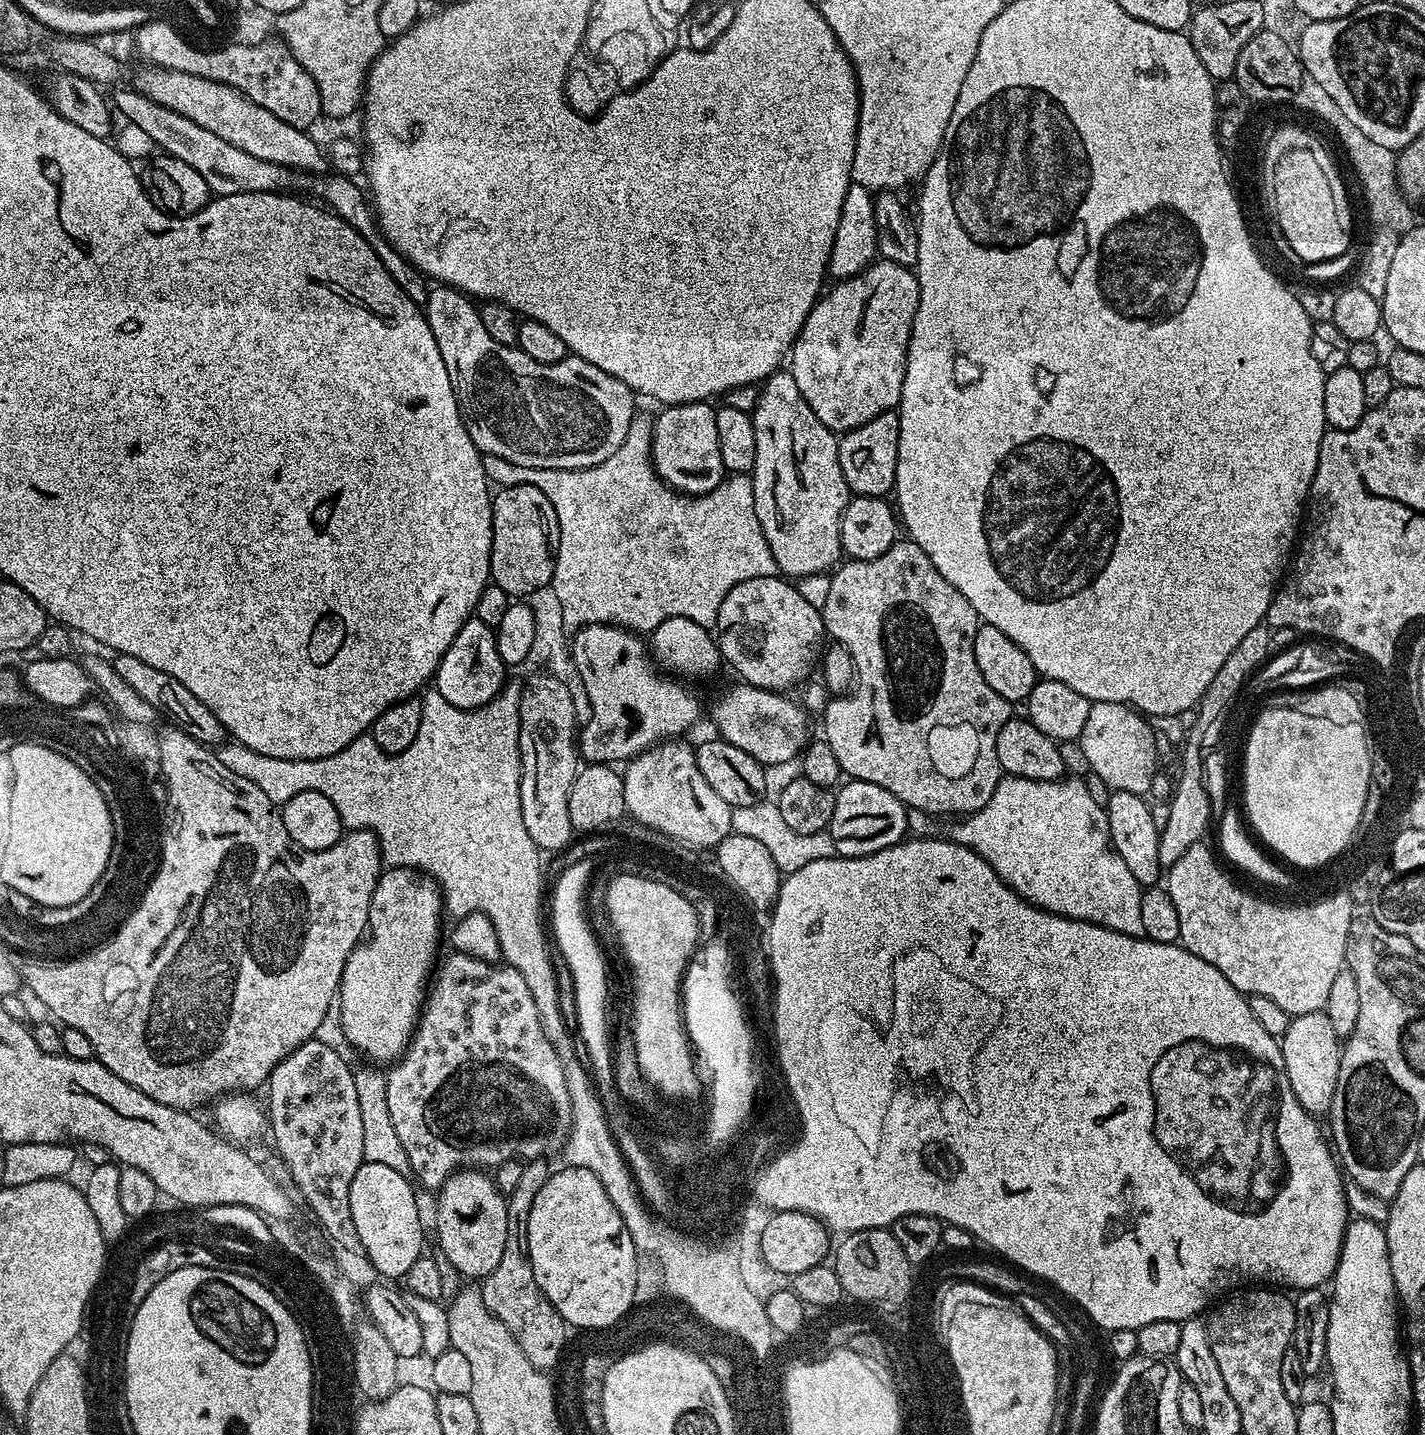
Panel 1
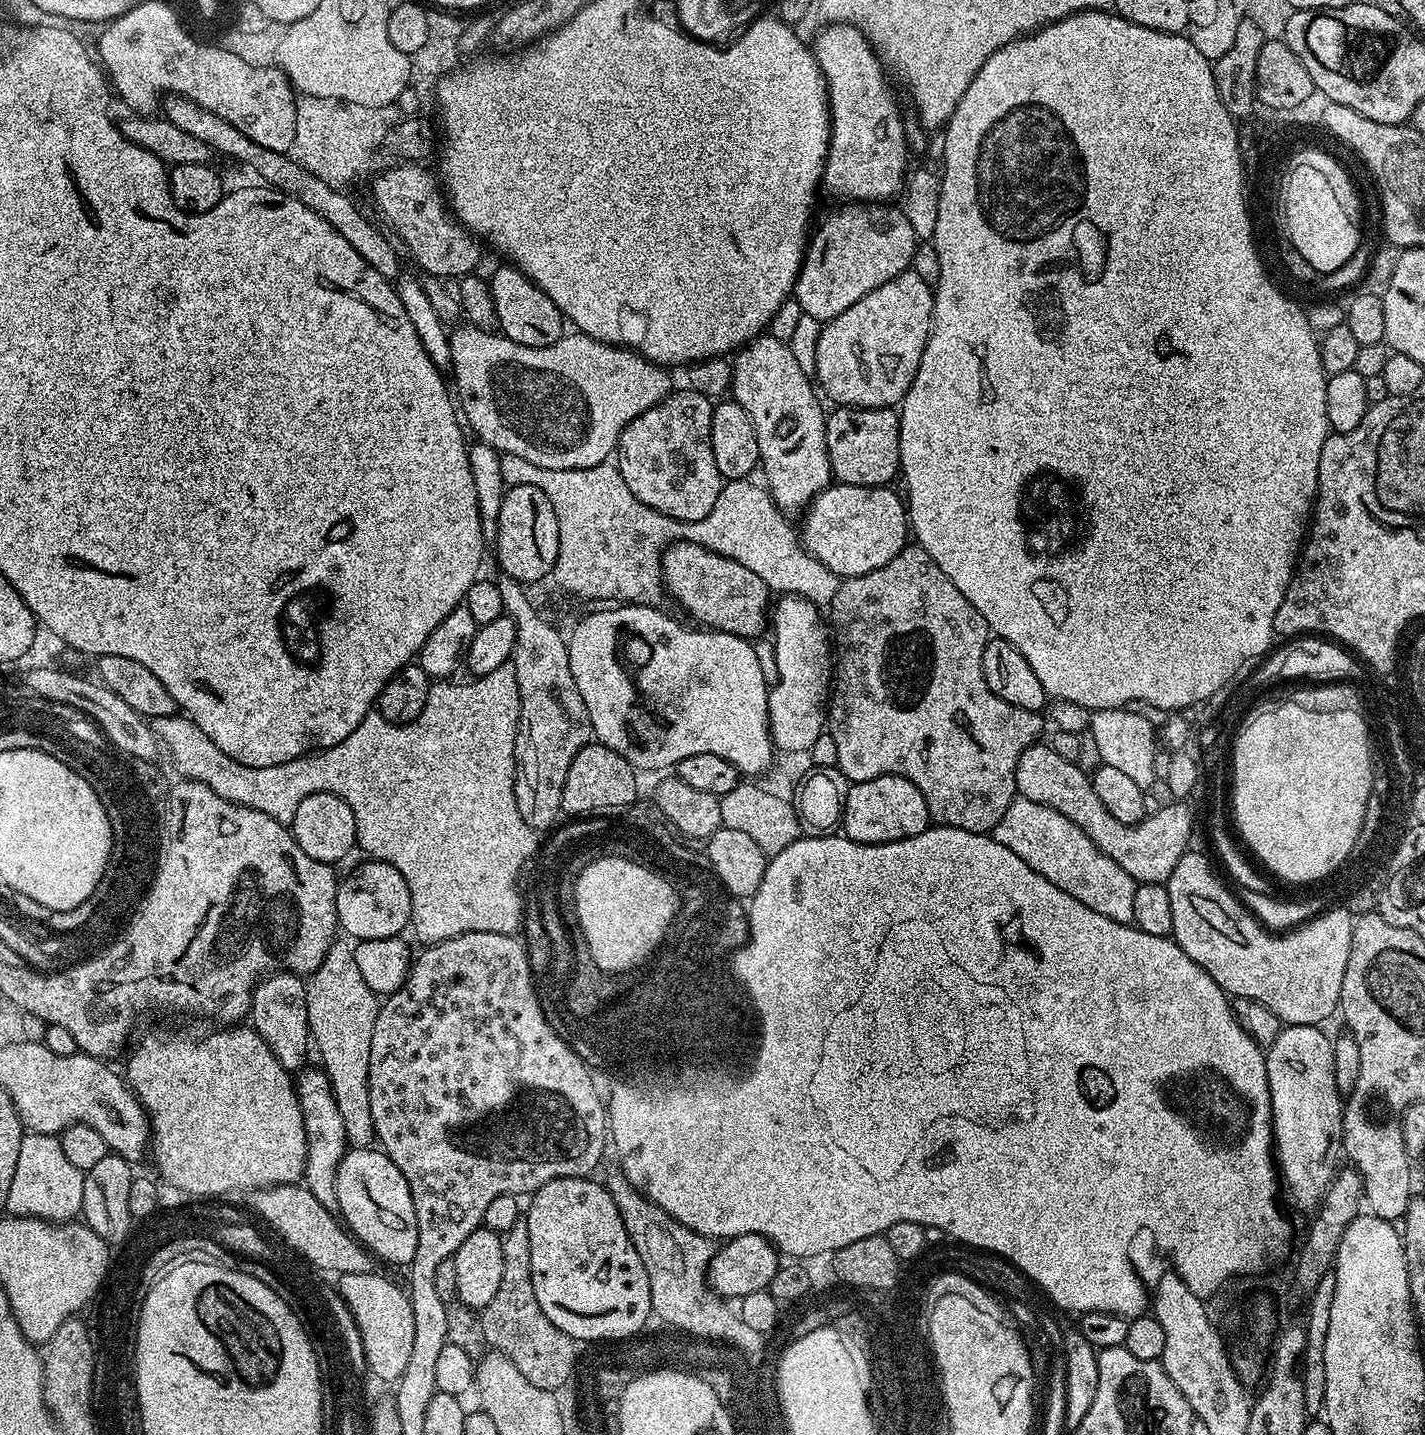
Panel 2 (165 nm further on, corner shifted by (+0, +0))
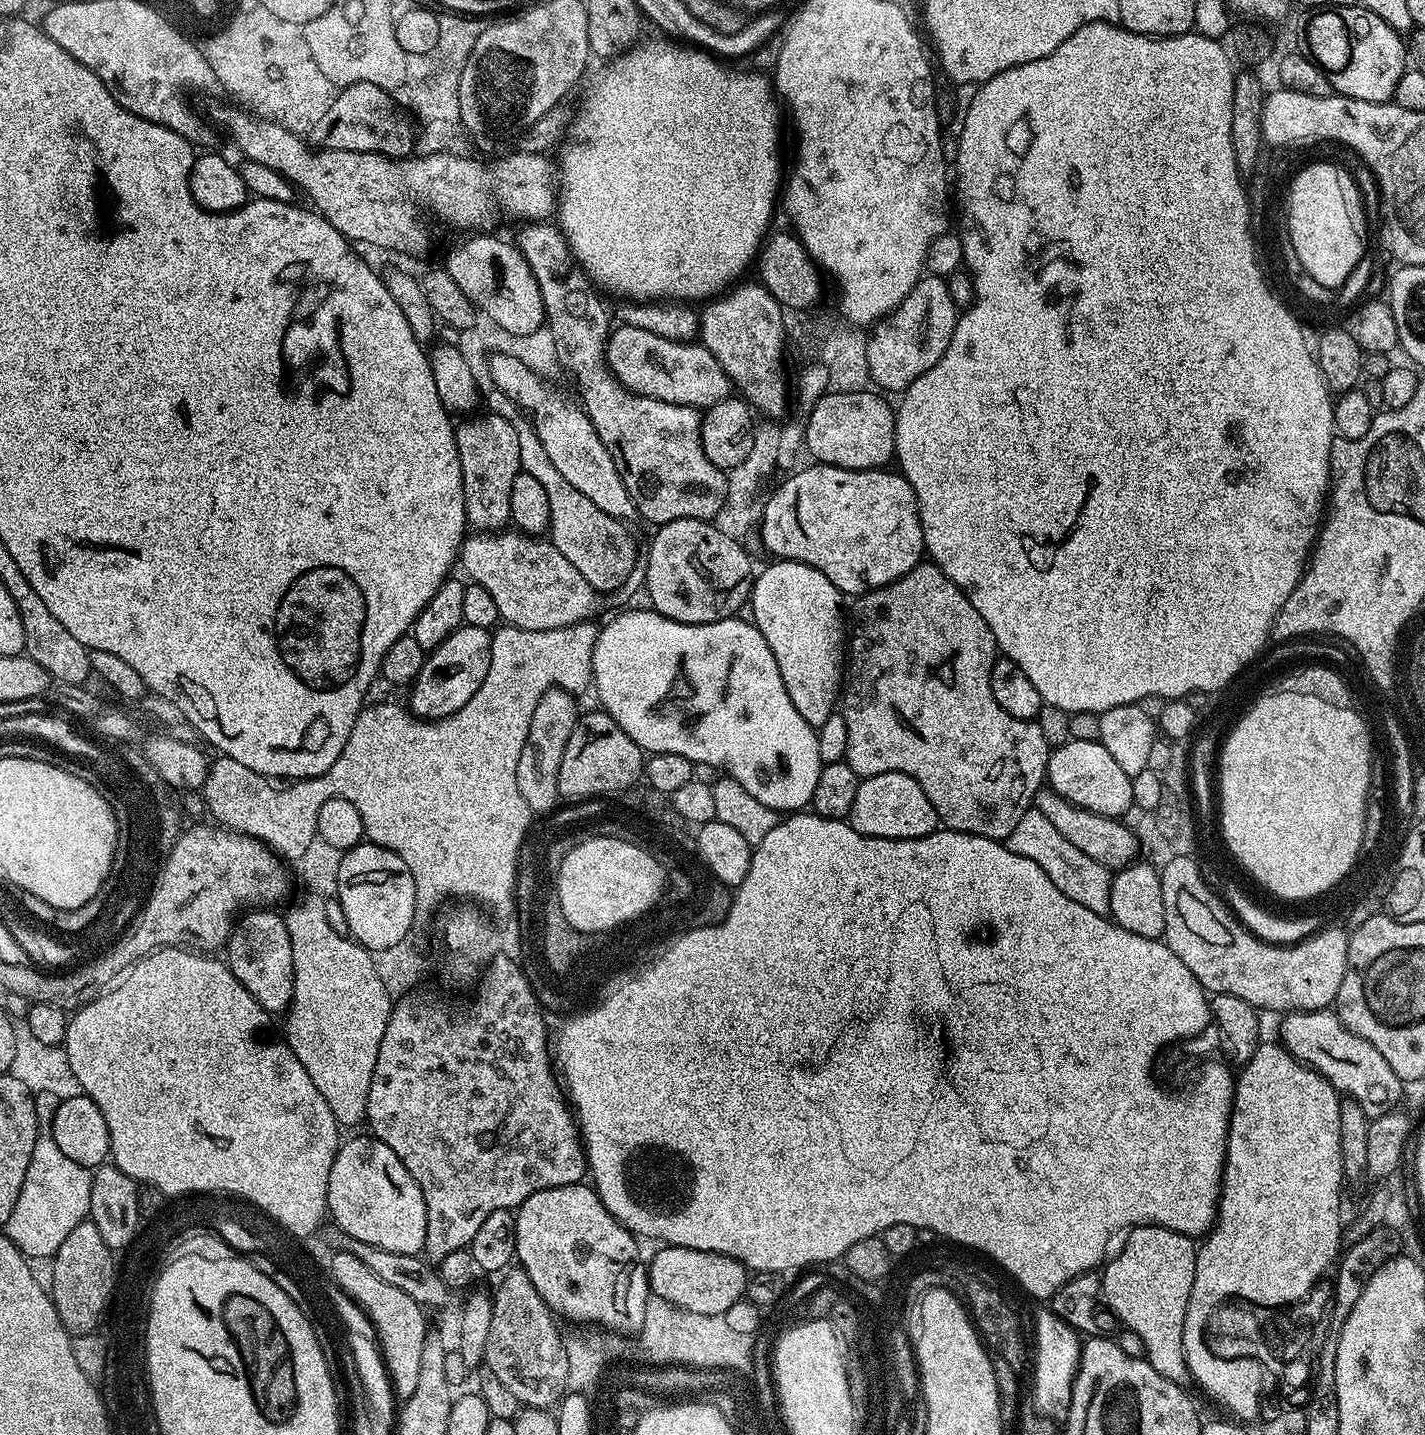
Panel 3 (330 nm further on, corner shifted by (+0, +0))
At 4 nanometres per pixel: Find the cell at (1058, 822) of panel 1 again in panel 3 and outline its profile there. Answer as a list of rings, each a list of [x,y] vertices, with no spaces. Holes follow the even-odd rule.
[[[1035,806],[1022,814],[1022,819],[1018,826],[1014,826],[1006,843],[1014,854],[1022,854],[1022,858],[1030,858],[1030,862],[1042,866],[1042,870],[1046,870],[1046,878],[1050,878],[1050,882],[1054,882],[1054,886],[1058,886],[1066,898],[1074,898],[1074,902],[1086,906],[1086,910],[1094,910],[1094,914],[1099,916],[1109,915],[1113,873],[1094,862],[1094,858],[1082,854],[1082,850],[1076,849],[1068,839],[1062,838],[1058,829],[1047,820],[1046,814],[1042,814]]]

